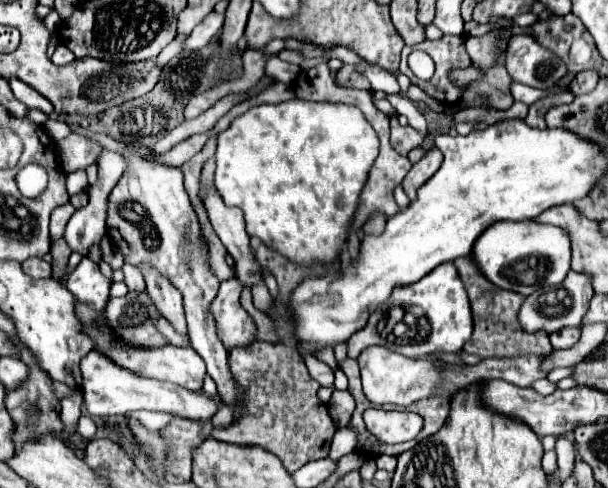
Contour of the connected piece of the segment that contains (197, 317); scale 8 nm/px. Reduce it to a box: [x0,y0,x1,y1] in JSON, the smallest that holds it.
[108,154,238,416]

